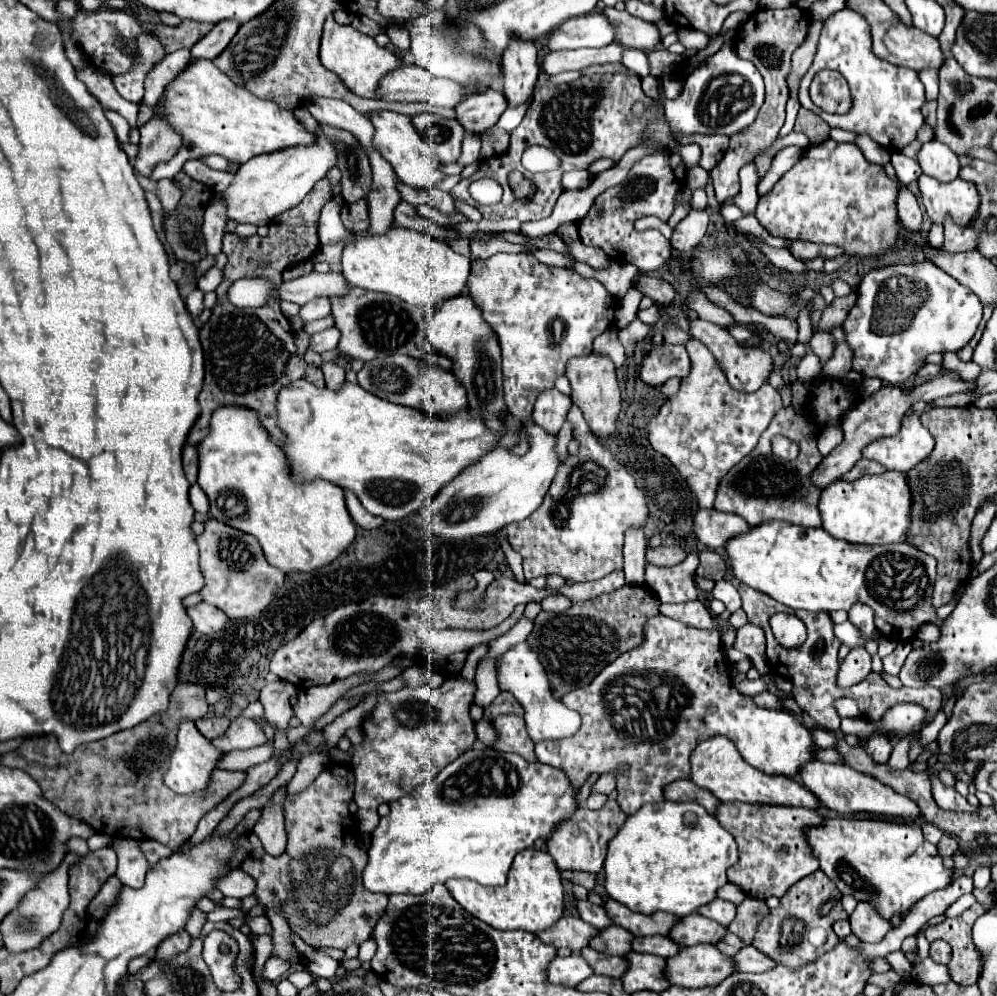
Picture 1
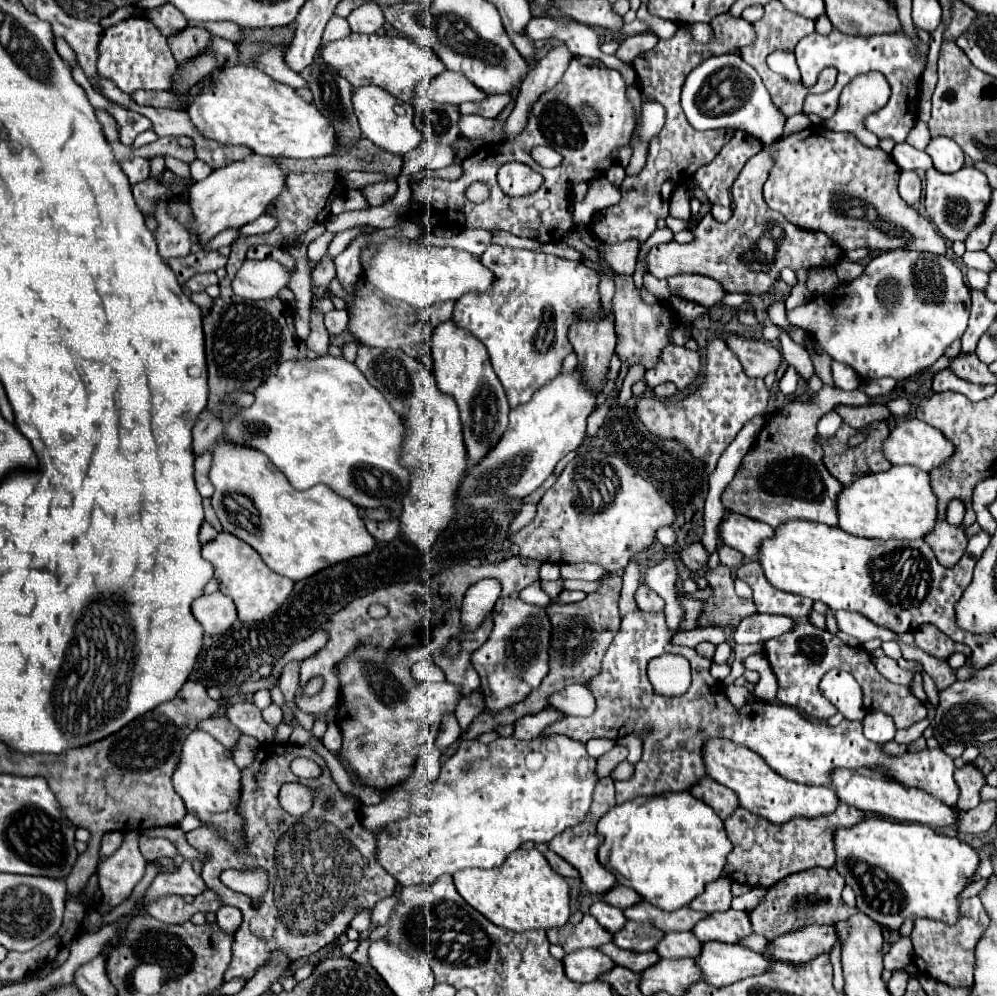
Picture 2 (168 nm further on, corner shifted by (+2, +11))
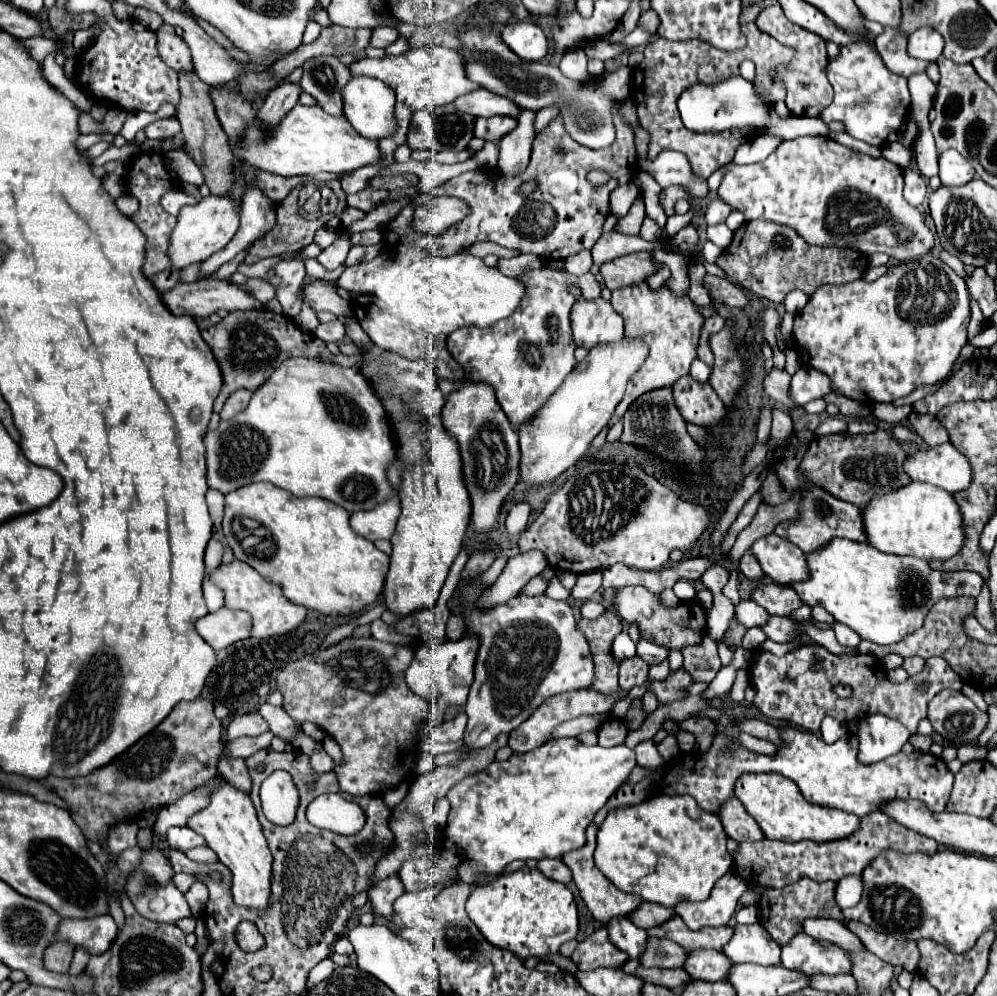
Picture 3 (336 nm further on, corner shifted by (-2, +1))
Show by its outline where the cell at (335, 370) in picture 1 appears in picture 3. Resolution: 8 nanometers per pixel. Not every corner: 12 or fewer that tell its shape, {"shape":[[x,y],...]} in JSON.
{"shape":[[314,278],[304,302],[314,312],[349,316],[348,300],[330,280]]}

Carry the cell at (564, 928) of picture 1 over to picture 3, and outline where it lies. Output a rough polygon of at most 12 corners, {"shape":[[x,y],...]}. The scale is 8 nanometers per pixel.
{"shape":[[604,928],[582,940],[572,954],[578,970],[620,968],[628,954]]}

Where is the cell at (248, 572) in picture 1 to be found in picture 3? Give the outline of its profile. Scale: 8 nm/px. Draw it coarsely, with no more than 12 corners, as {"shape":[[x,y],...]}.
{"shape":[[242,560],[220,564],[210,580],[226,608],[252,616],[254,638],[286,634],[304,606],[284,598]]}

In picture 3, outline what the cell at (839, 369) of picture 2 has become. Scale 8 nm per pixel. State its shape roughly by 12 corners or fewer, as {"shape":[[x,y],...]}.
{"shape":[[800,368],[790,382],[790,400],[804,406],[832,392],[832,380]]}

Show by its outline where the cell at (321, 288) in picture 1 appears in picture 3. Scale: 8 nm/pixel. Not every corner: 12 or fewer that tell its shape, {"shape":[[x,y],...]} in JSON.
{"shape":[[228,280],[178,284],[162,298],[174,314],[208,318],[264,308]]}

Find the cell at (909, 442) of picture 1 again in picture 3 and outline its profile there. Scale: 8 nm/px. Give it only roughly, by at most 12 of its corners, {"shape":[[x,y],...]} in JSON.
{"shape":[[950,442],[918,448],[904,472],[946,492],[968,488],[972,470]]}

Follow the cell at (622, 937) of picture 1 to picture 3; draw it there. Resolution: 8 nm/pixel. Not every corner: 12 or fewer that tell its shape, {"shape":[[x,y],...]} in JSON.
{"shape":[[648,938],[642,966],[680,968],[686,950],[668,938]]}

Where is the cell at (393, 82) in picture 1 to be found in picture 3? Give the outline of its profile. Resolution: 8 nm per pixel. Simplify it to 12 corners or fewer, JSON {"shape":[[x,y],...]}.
{"shape":[[484,88],[452,104],[472,116],[514,116],[520,108]]}

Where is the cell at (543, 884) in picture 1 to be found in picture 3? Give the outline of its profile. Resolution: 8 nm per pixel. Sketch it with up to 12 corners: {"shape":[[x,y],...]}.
{"shape":[[520,868],[476,886],[466,912],[520,958],[578,934],[566,884]]}

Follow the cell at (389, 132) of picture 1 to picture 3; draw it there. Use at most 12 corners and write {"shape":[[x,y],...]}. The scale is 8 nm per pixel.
{"shape":[[352,76],[344,114],[370,140],[394,136],[394,94],[384,82]]}

